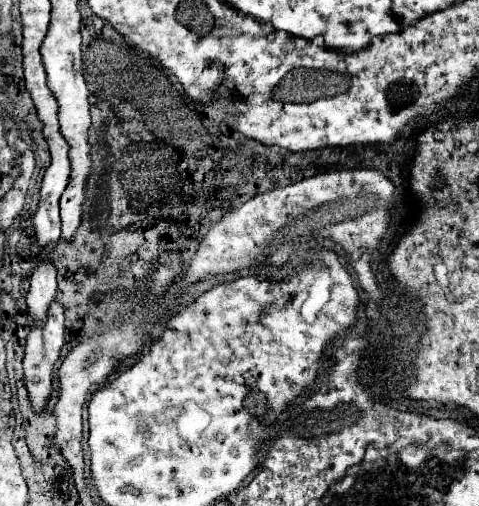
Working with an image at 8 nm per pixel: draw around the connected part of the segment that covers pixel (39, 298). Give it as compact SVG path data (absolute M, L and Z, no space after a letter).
M42 263L34 269L30 279L30 291L26 295L28 301L28 317L36 323L44 323L48 315L48 307L56 301L56 267L52 263Z

